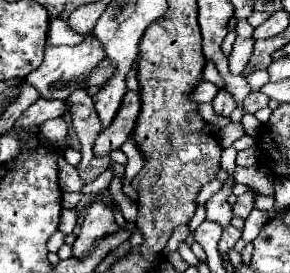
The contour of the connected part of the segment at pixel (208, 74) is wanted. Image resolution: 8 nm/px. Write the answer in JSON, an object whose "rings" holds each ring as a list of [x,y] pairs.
{"rings":[[[206,60],[205,67],[203,69],[203,80],[207,80],[215,84],[219,89],[222,89],[225,86],[223,78],[219,74],[213,62]]]}

